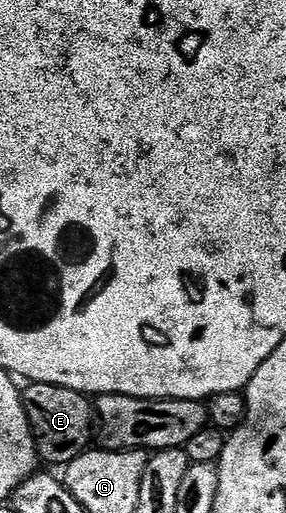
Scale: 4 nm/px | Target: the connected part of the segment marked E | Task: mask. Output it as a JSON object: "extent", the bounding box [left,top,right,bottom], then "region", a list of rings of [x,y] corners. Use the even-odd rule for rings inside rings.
{"extent":[22,385,96,467],"region":[[[55,385],[25,386],[22,402],[30,420],[30,428],[34,430],[34,442],[38,444],[38,455],[43,462],[65,467],[91,448],[90,436],[96,433],[96,409],[91,398],[84,393],[77,393],[68,387]]]}

